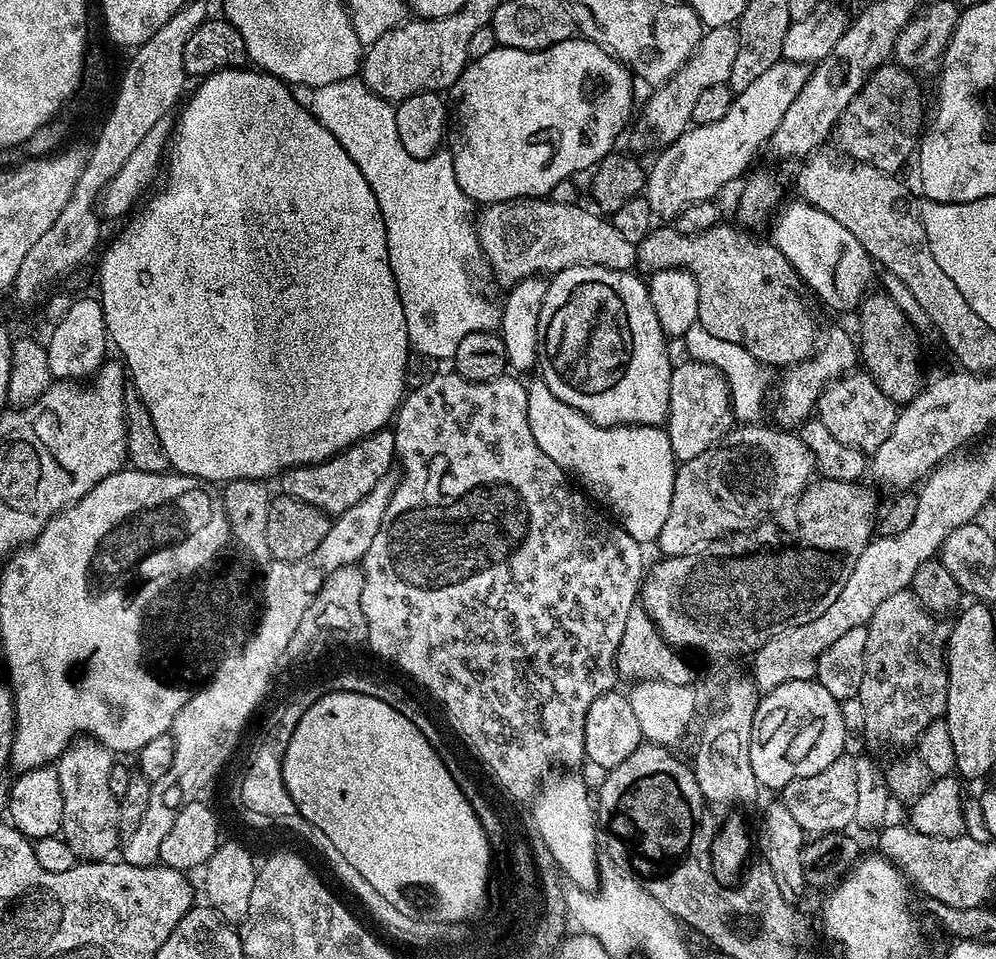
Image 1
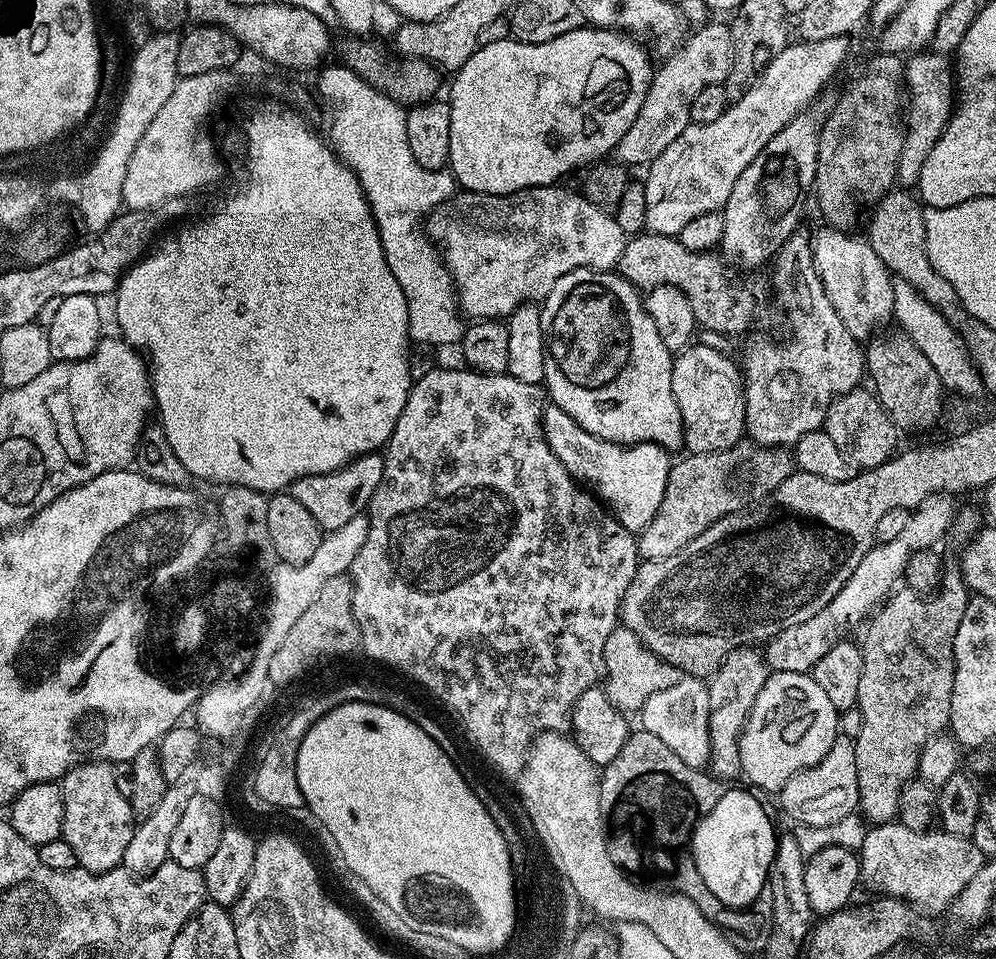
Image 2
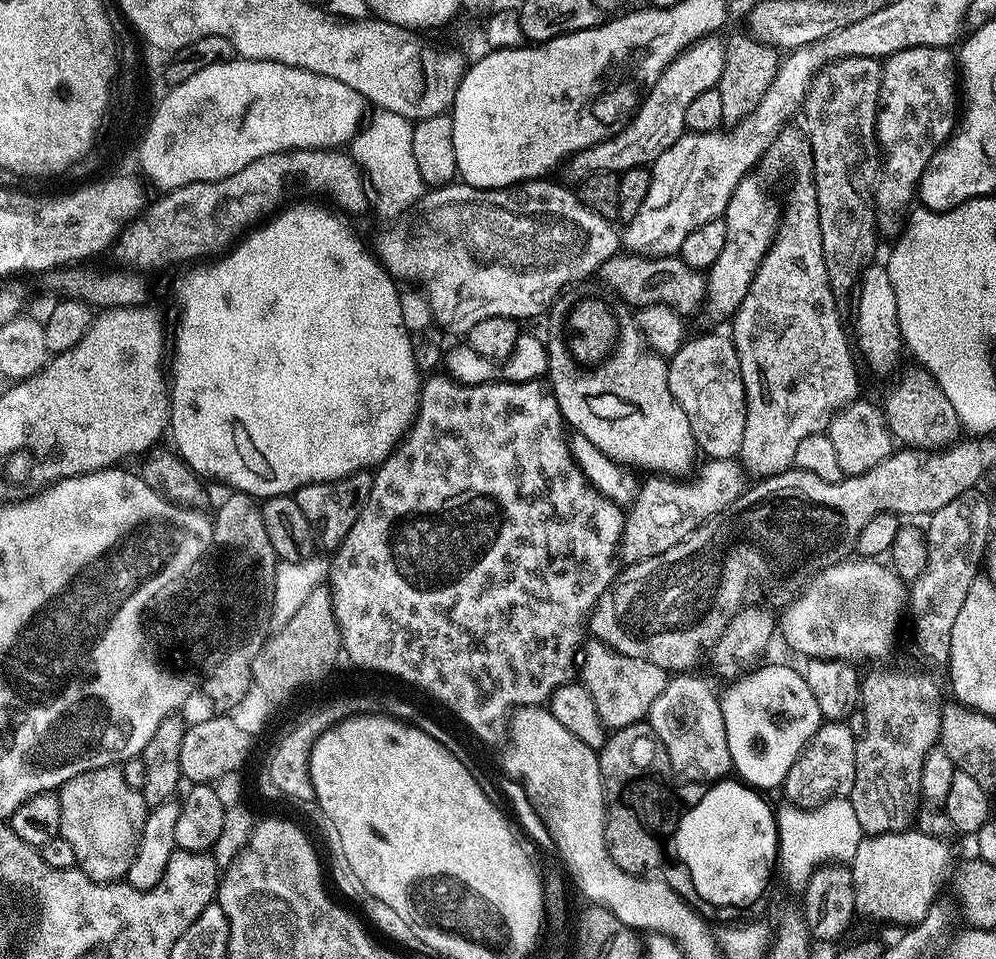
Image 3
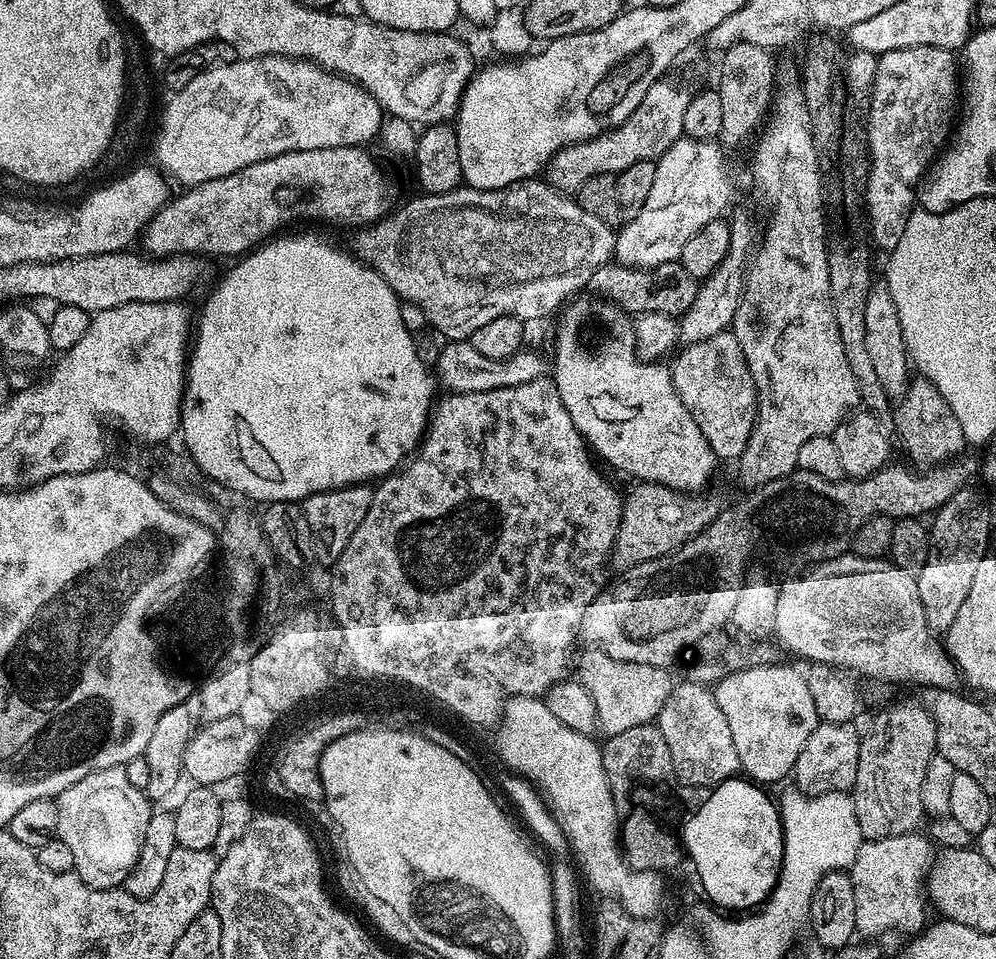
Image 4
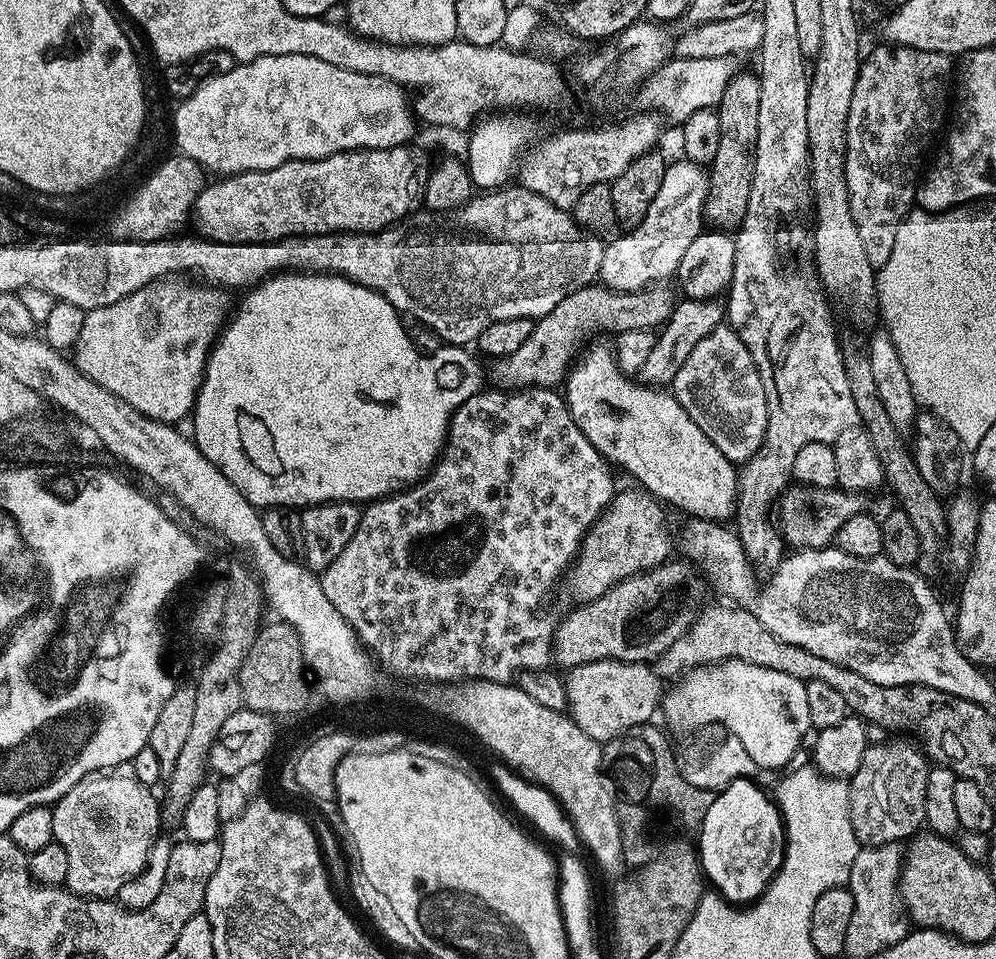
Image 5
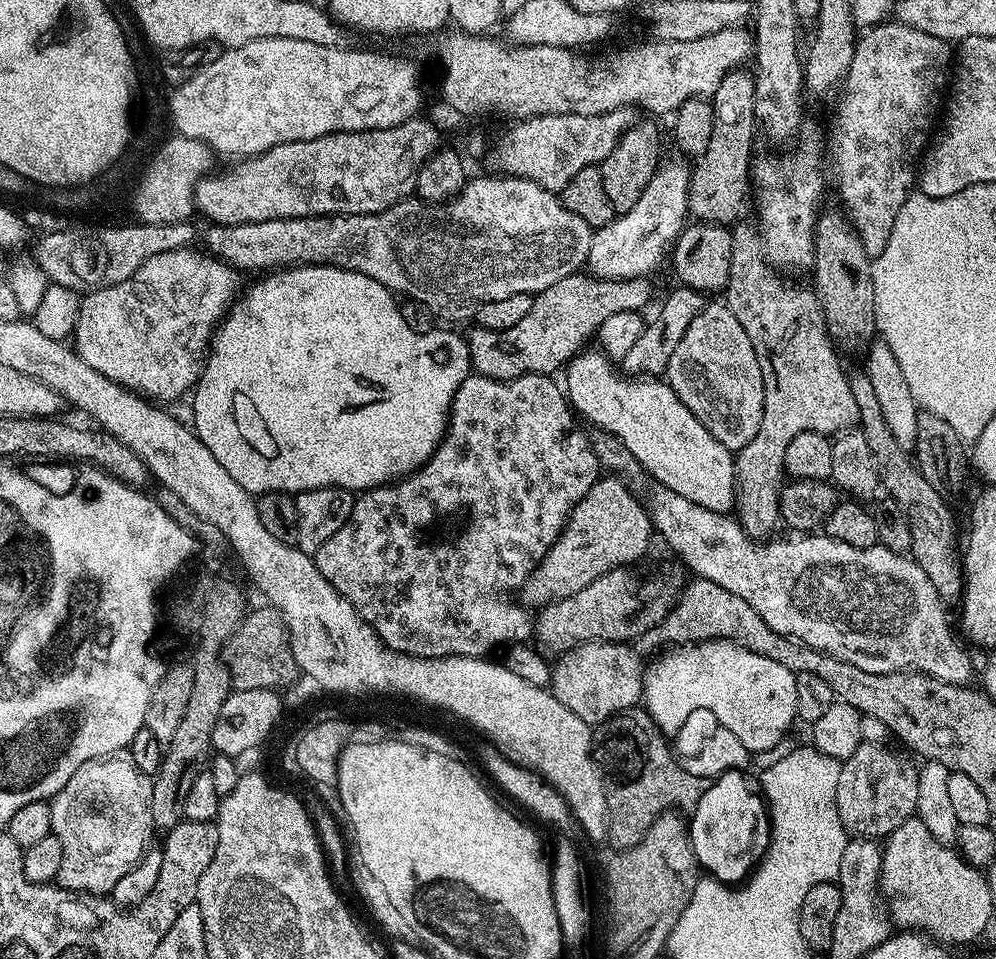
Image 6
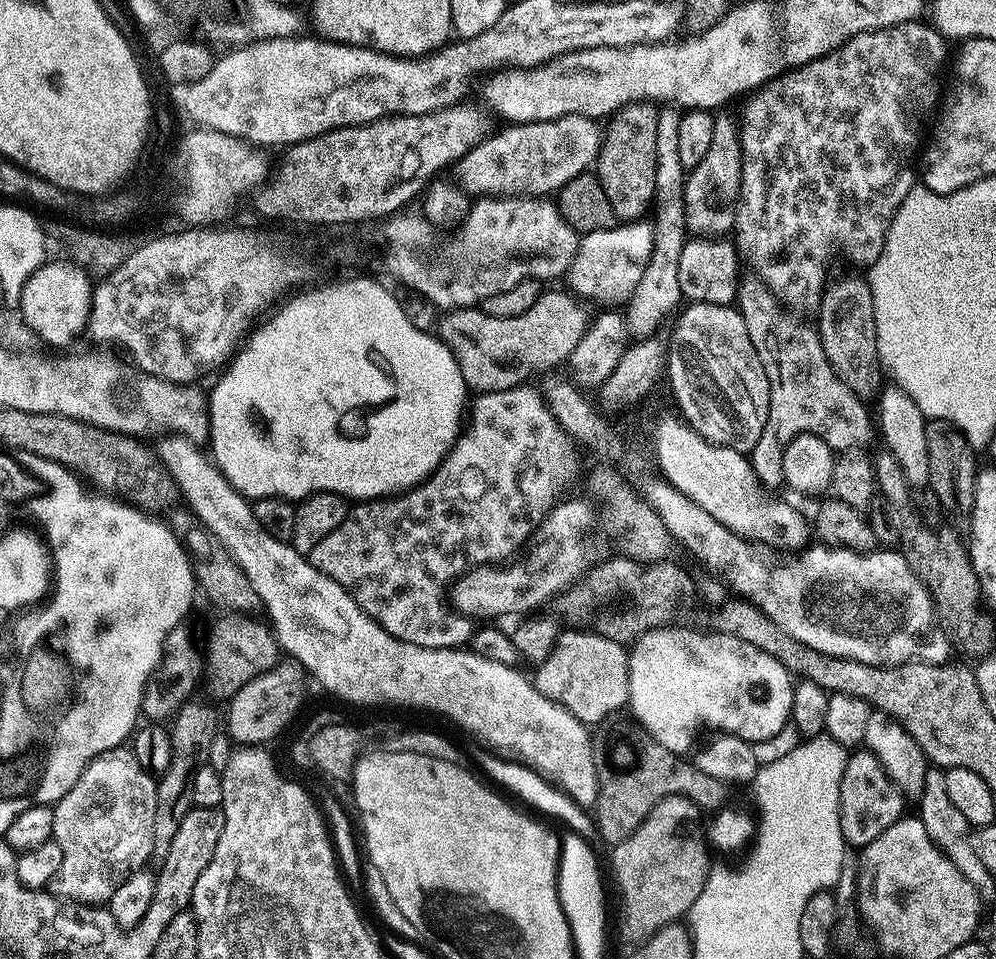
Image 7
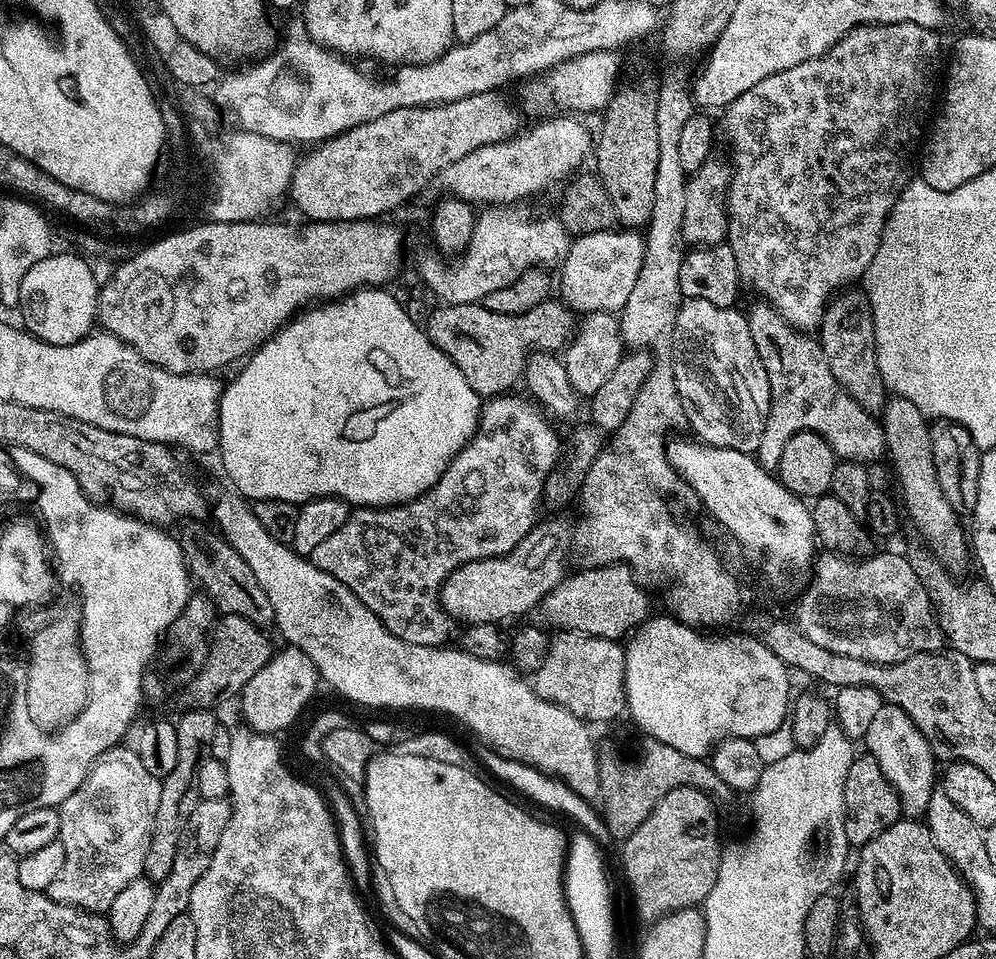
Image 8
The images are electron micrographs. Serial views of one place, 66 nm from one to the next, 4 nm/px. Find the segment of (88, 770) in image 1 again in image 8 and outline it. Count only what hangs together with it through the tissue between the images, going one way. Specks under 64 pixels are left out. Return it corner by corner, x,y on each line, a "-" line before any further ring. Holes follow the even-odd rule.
117,746
111,748
109,752
104,752
89,770
88,777
80,783
78,790
74,790
74,794
70,794
70,798
66,798
58,805
60,814
60,835
58,838
62,842
62,850
66,850
66,862
62,866
62,871
58,873
58,878
54,878
54,882
50,882
46,893
55,904
68,904
77,910
83,910
93,914
104,914
107,913
109,906
114,902
114,898
118,898
119,892
127,884
141,879
144,876
146,850
150,850
150,834
154,830
154,814
158,814
158,798
160,797
162,780
159,776
152,776
150,770
146,770
146,766
142,766
142,758
138,758
135,747
124,747

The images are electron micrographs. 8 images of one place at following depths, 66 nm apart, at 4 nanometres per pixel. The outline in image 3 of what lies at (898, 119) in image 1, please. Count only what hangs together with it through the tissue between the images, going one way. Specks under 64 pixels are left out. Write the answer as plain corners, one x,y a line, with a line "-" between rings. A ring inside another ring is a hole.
851,56
833,60
813,77
808,97
802,105
802,116
808,119
806,135
812,147
812,177
818,194
818,222
822,230
822,250
828,281
837,294
851,293
858,275
876,252
876,184
882,173
882,147
876,133
876,116
880,113
880,91
884,69
875,56

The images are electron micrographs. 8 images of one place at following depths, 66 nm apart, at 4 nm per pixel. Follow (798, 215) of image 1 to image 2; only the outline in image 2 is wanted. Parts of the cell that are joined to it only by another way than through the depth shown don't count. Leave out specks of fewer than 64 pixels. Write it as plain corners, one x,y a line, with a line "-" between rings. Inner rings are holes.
820,226
812,240
812,257
822,286
826,290
826,298
834,302
838,318
842,318
842,323
852,336
864,342
877,330
883,329
887,320
893,319
894,277
882,262
882,258
874,254
867,239
858,240
852,235
854,234
838,228

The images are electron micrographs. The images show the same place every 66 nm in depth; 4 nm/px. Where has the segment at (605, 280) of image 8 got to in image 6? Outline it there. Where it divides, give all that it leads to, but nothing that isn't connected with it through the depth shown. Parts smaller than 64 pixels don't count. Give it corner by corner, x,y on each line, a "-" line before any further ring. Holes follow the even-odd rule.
672,164
669,168
661,167
652,175
642,198
638,198
638,202
629,212
617,215
616,219
611,220
606,226
595,229
592,234
592,245
587,263
591,275
601,280
628,280
652,274
652,271
659,266
660,259
663,256
665,259
670,242
675,241
686,227
686,221
690,216
688,211
689,179
690,172
687,167
684,169
680,164

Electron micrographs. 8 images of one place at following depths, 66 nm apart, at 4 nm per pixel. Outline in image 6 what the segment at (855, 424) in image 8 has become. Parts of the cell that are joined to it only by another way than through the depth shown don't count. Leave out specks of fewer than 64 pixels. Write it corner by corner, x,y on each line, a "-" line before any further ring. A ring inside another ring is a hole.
736,226
731,229
732,233
732,249
730,250
730,278
728,279
728,287
726,289
726,303
728,308
734,314
734,318
738,318
738,322
742,322
742,330
746,330
746,334
750,334
750,342
754,342
754,350
758,354
758,366
762,366
762,378
764,379
764,409
762,410
762,422
758,426
758,434
754,434
754,438
750,438
750,442
742,449
739,449
736,461
736,483
738,491
736,493
736,504
738,505
738,519
744,533
746,535
764,535
768,528
772,526
775,520
776,512
780,507
780,498
782,485
786,480
784,470
784,459
786,458
786,446
790,446
792,439
803,432
817,432
826,437
833,434
839,434
845,430
851,429
853,425
859,421
860,411
857,404
854,403
854,394
850,394
850,386
848,385
849,373
844,372
844,368
840,365
837,349
834,347
832,340
828,337
826,330
826,322
824,315
820,309
820,300
817,298
815,291
811,287
795,288
792,284
783,284
779,280
777,269
773,268
771,263
766,259
765,253
762,251
761,241
758,239
757,233
752,232
748,228
740,228
744,226

